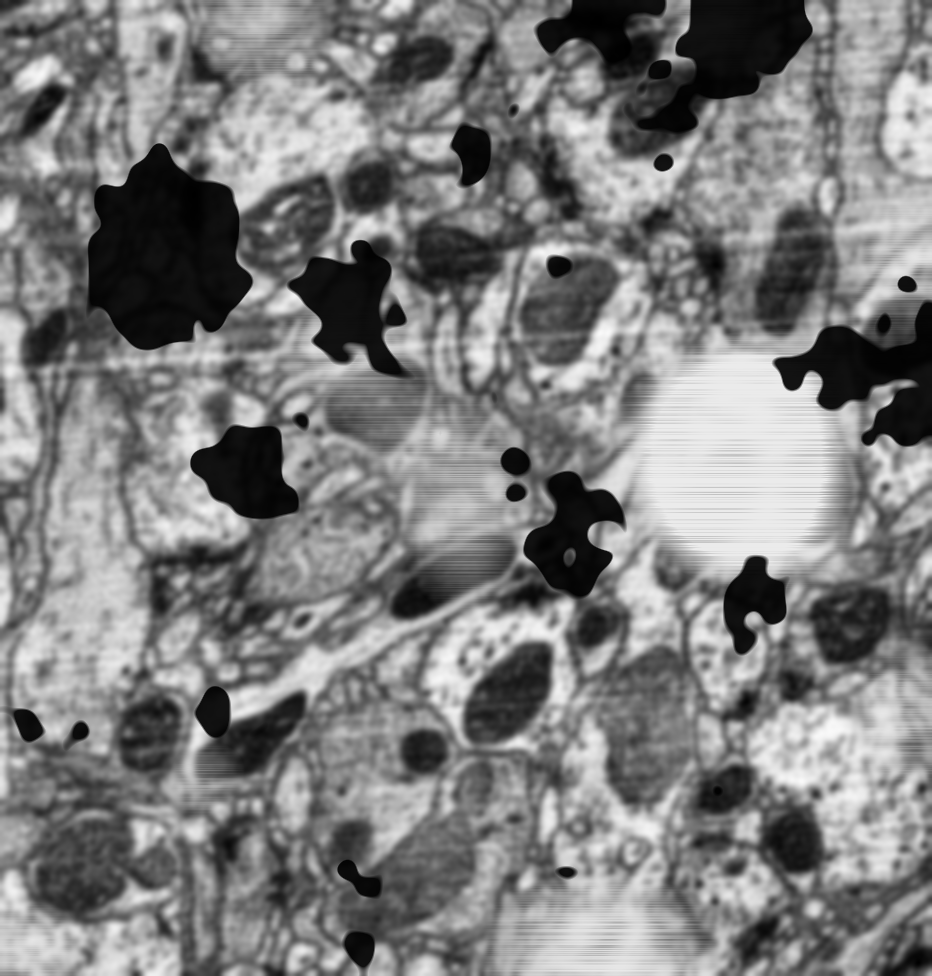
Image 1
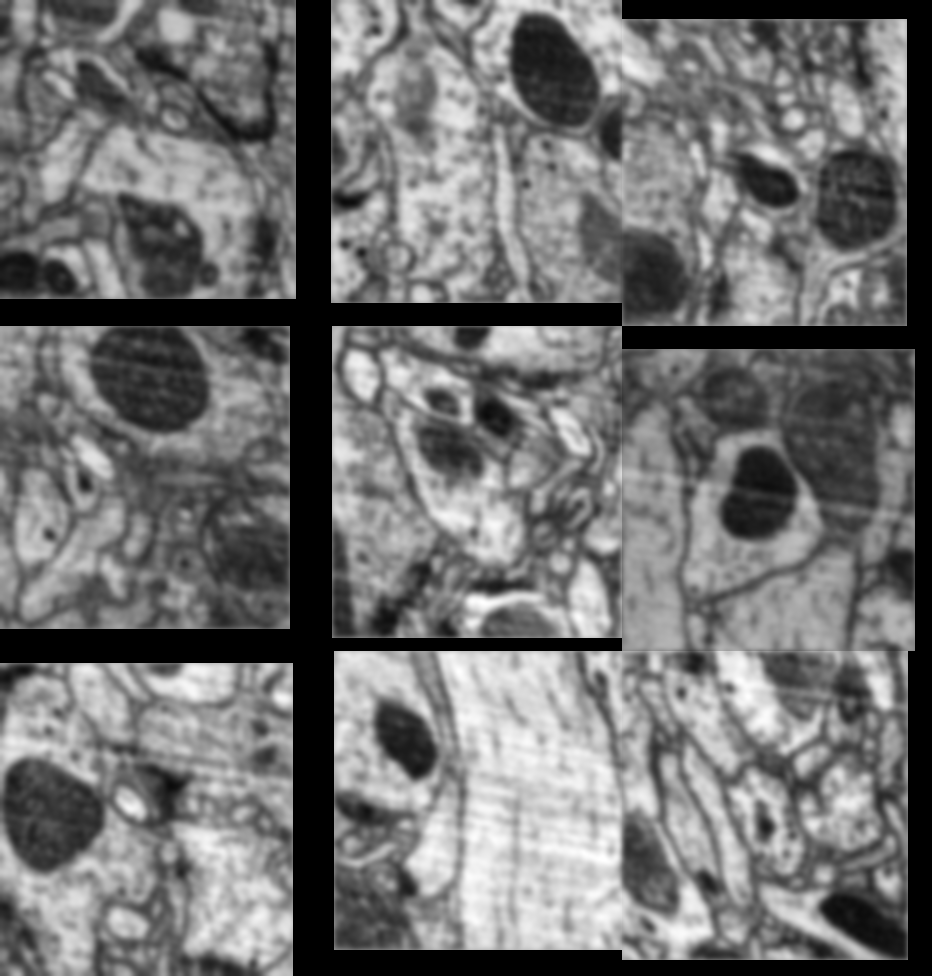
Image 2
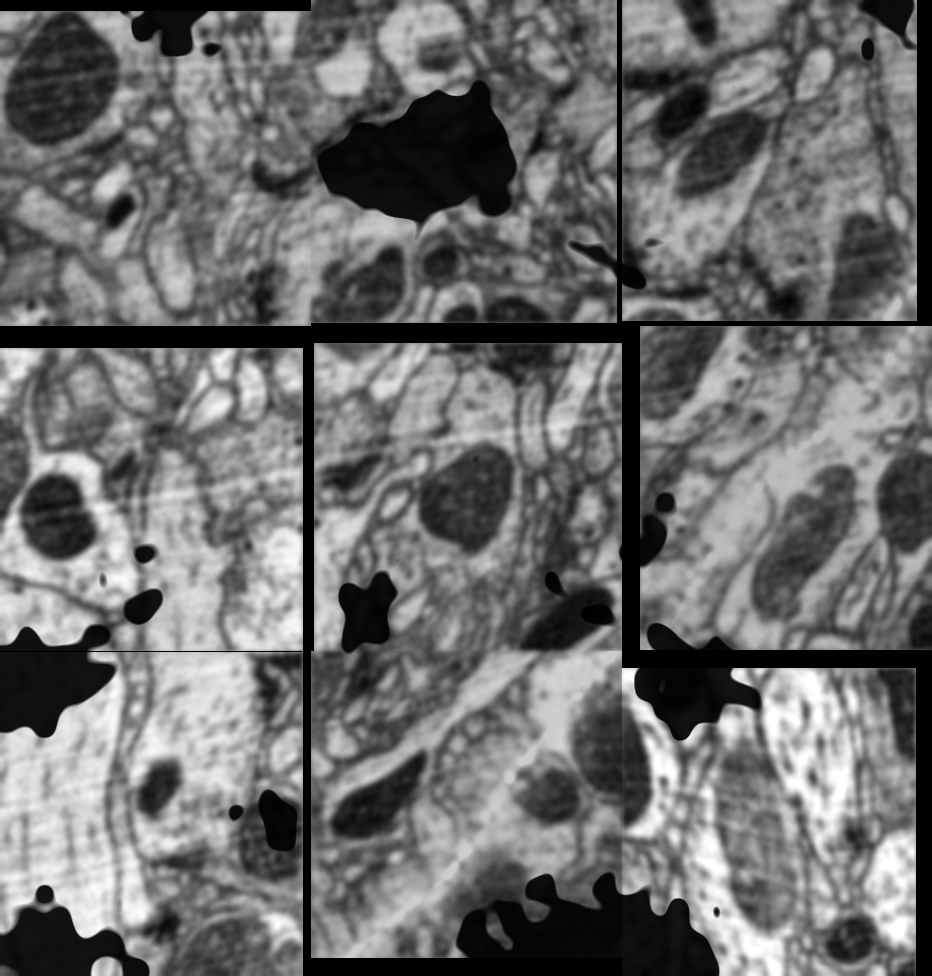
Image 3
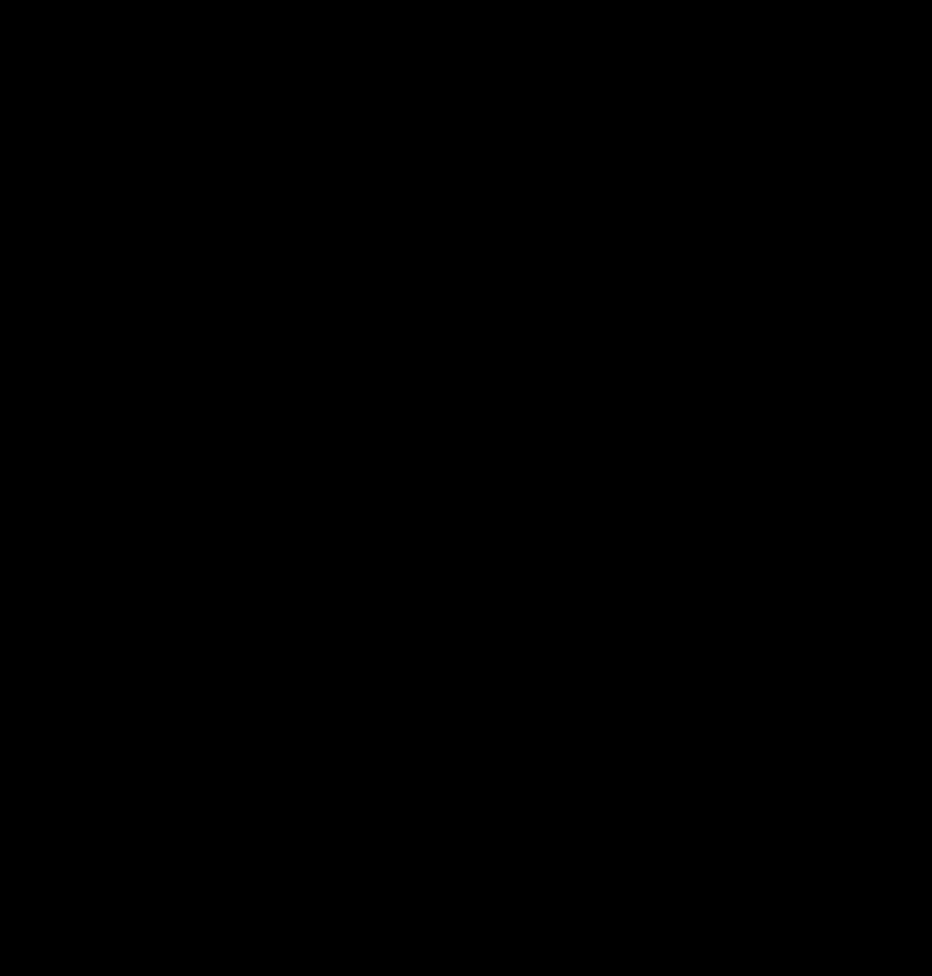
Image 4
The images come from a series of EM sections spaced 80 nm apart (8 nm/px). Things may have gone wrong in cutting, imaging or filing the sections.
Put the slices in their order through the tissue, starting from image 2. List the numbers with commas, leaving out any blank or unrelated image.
2, 3, 1

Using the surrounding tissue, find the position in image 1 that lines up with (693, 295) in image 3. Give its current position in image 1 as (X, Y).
(626, 241)

